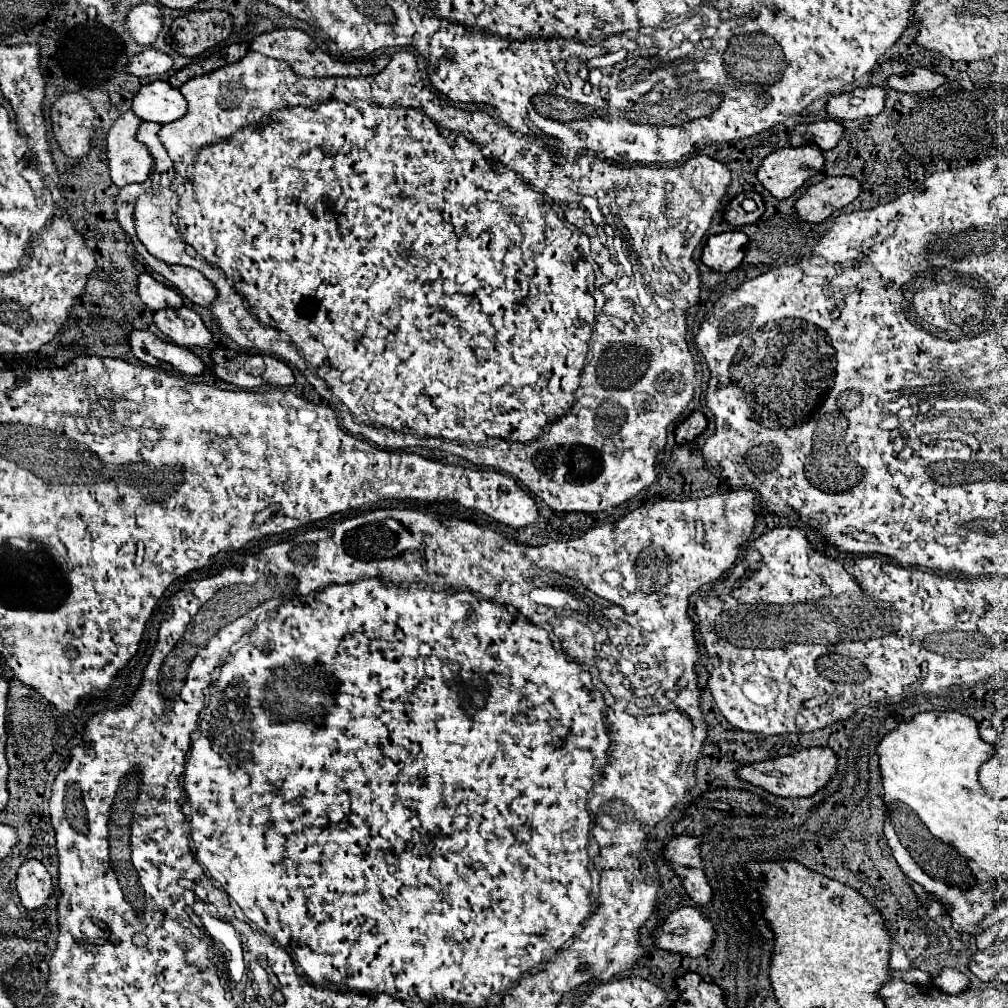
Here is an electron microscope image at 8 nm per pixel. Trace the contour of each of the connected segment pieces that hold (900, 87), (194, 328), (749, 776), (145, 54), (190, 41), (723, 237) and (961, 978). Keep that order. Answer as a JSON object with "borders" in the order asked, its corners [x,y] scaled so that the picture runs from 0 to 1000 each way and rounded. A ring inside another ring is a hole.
{"borders":[[[[909,66],[903,74],[893,76],[893,74],[883,74],[879,78],[879,86],[895,92],[913,92],[917,88],[929,88],[931,84],[938,82],[938,76],[933,72],[927,72],[917,66]]],[[[187,305],[157,307],[151,311],[151,316],[153,316],[153,322],[175,342],[206,344],[210,338],[210,332],[202,324],[196,311]]],[[[804,741],[804,743],[788,745],[778,751],[768,751],[762,755],[736,759],[730,763],[730,771],[734,775],[740,775],[740,777],[754,781],[772,791],[804,791],[806,787],[810,787],[823,775],[827,765],[829,765],[827,745],[817,743],[817,741]]],[[[143,49],[141,53],[133,55],[127,61],[123,70],[133,76],[151,76],[151,74],[157,76],[163,74],[169,66],[171,66],[171,59],[165,53],[155,49]]],[[[187,11],[169,27],[171,49],[183,57],[194,57],[202,49],[222,41],[230,31],[224,11]]],[[[736,229],[704,233],[696,249],[696,261],[702,263],[706,269],[722,271],[736,261],[740,243],[742,235]]],[[[933,961],[927,967],[925,975],[929,979],[933,979],[935,983],[938,983],[938,985],[952,985],[952,983],[962,979],[960,969],[956,965],[952,965],[952,963],[946,963],[946,961]]]]}

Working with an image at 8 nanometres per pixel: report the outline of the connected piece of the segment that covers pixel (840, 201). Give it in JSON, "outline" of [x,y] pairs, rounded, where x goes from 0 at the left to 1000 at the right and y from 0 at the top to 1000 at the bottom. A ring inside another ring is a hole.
{"outline":[[[819,176],[800,188],[788,201],[788,209],[798,221],[815,221],[827,209],[839,205],[853,191],[853,182],[845,176]]]}

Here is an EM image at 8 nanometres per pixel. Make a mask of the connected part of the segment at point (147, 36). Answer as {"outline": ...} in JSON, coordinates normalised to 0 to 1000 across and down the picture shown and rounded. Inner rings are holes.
{"outline":[[[139,3],[125,13],[125,31],[137,45],[149,45],[161,31],[161,15],[155,5]]]}

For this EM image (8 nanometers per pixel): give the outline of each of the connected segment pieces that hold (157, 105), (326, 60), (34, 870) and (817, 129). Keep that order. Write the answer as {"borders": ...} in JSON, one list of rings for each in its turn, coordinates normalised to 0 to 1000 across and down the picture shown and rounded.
{"borders":[[[[153,80],[143,84],[131,98],[129,110],[141,120],[151,120],[165,124],[183,116],[185,100],[177,88],[169,86],[165,80]]],[[[272,29],[268,33],[256,35],[248,41],[248,51],[256,51],[256,53],[262,53],[266,57],[284,61],[296,76],[357,76],[357,74],[371,74],[371,72],[377,72],[387,61],[385,55],[377,55],[377,57],[373,57],[373,61],[361,61],[361,63],[333,61],[327,55],[323,55],[321,51],[317,51],[315,47],[312,47],[308,37],[298,29]]],[[[28,852],[16,868],[16,884],[26,902],[42,900],[52,888],[52,872],[38,852]]],[[[812,120],[812,122],[794,122],[784,130],[782,142],[786,146],[808,142],[812,148],[821,150],[829,146],[829,142],[835,138],[837,126],[829,120]]]]}

